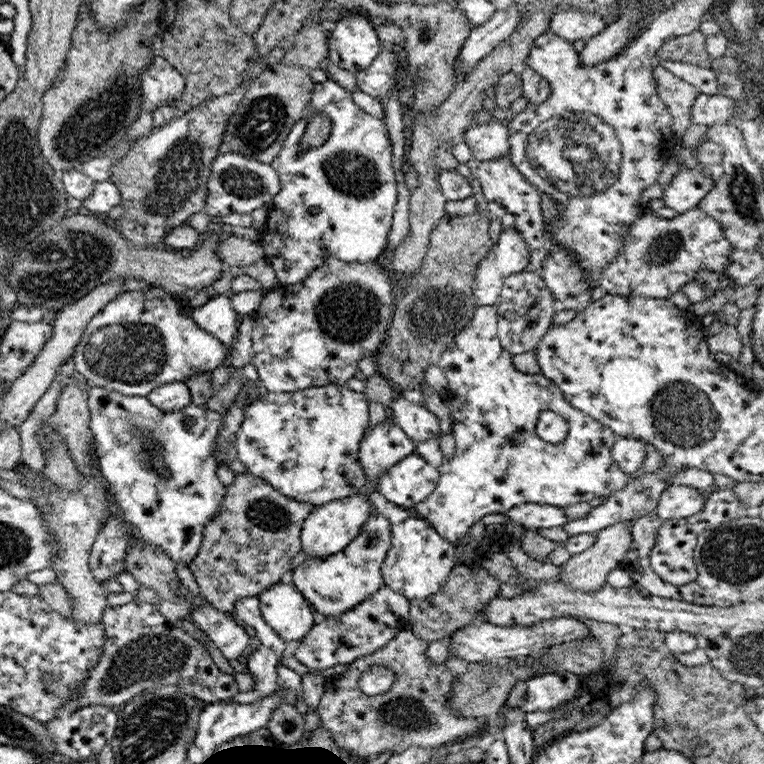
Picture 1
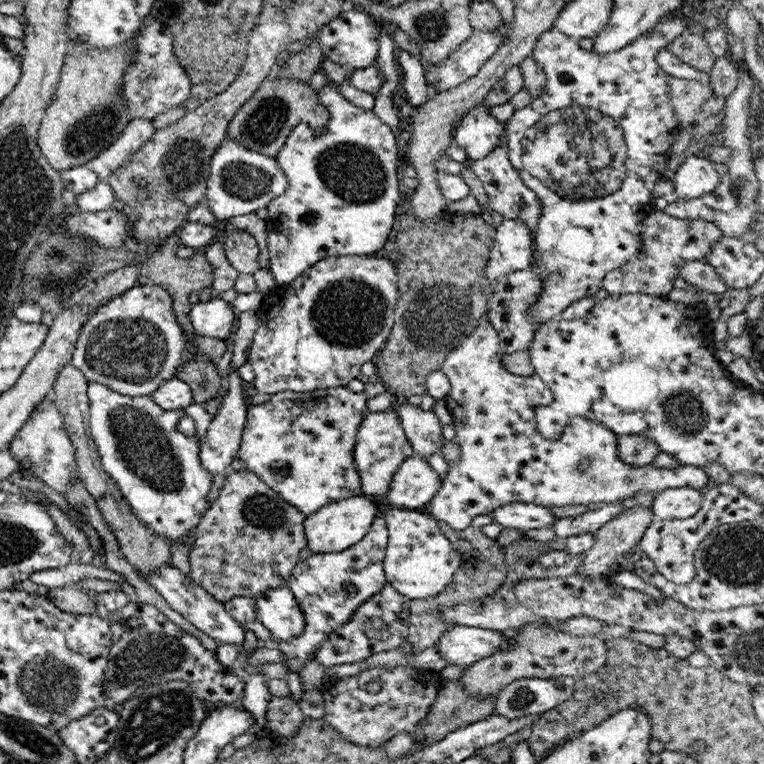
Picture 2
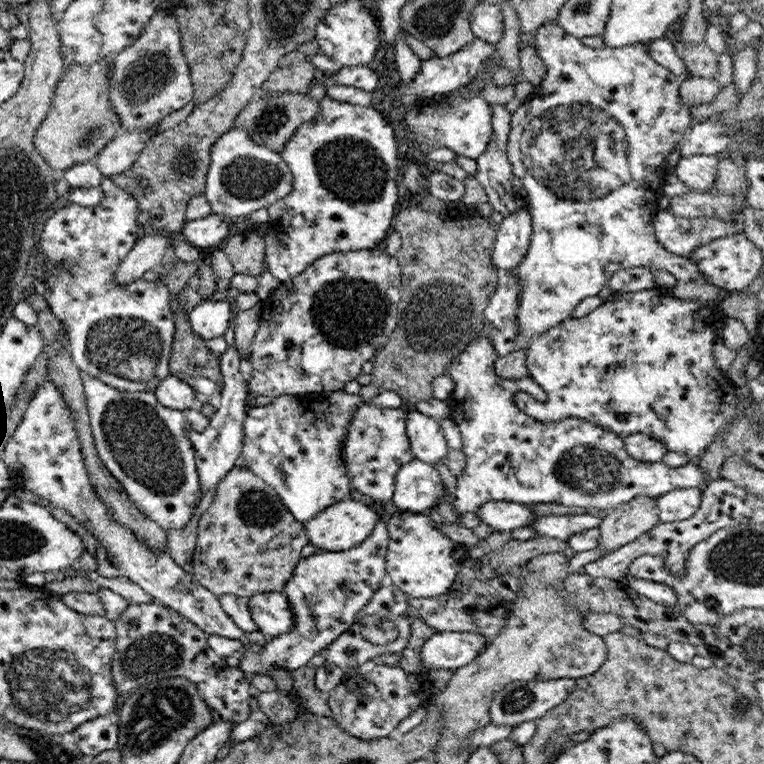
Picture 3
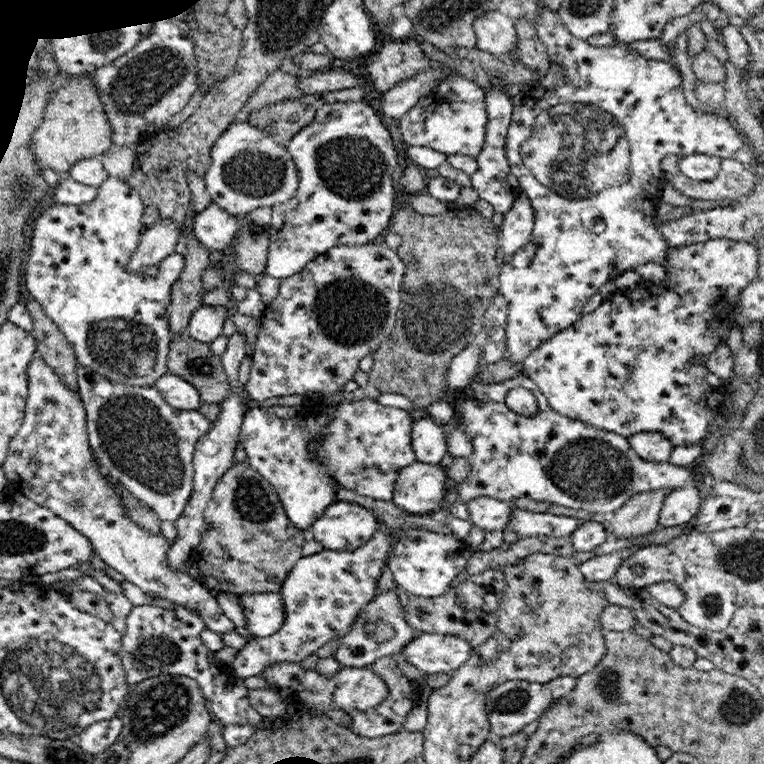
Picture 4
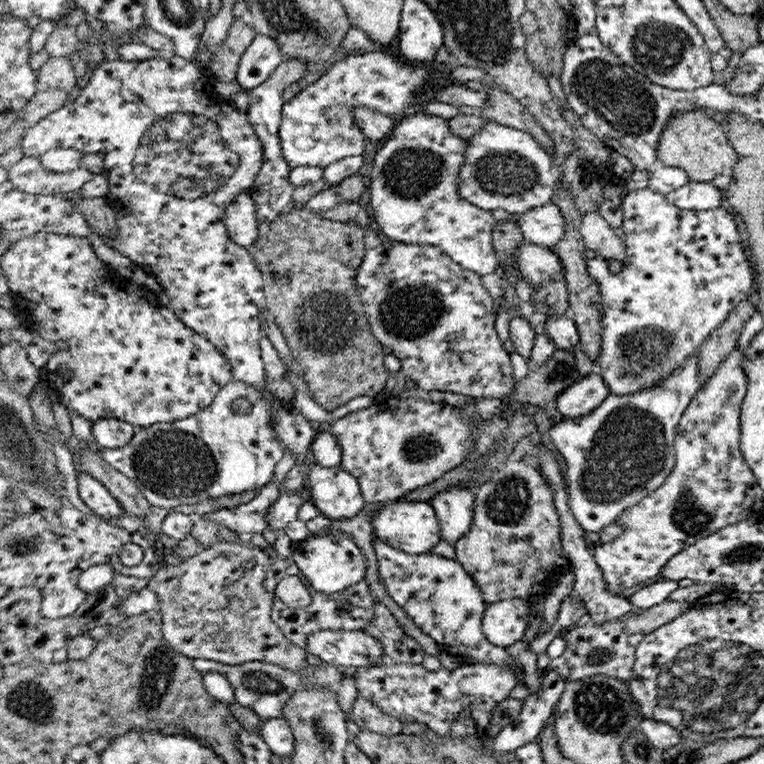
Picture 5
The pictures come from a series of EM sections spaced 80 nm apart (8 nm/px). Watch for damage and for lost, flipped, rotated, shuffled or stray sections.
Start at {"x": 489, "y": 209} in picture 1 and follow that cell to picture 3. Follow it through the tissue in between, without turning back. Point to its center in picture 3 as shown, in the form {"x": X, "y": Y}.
{"x": 503, "y": 189}

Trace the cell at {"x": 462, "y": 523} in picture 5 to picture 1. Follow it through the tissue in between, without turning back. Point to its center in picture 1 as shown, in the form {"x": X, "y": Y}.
{"x": 306, "y": 444}

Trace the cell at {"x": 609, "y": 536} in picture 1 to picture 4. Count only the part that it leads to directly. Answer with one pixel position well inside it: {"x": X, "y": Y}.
{"x": 640, "y": 515}

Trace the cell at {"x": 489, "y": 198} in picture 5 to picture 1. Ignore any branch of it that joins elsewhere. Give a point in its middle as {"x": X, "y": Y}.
{"x": 238, "y": 184}

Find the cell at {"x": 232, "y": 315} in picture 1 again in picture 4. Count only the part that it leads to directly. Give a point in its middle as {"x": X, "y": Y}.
{"x": 206, "y": 323}

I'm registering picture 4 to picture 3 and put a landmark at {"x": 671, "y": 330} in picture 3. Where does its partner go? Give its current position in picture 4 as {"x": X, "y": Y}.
{"x": 671, "y": 330}

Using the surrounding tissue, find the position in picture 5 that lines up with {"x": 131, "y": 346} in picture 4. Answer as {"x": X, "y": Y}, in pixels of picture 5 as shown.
{"x": 634, "y": 354}

